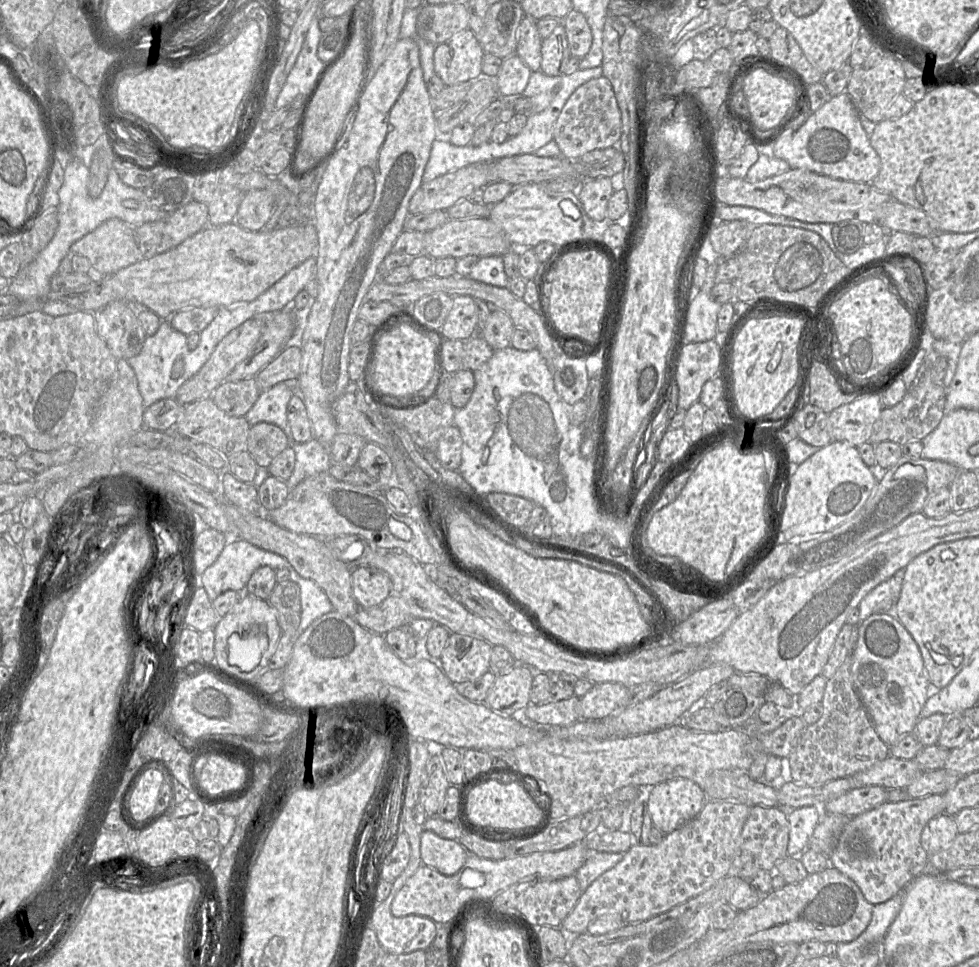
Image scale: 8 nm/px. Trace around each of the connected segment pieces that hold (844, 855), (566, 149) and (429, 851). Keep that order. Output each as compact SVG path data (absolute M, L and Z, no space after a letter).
M935 794L900 802L885 801L851 817L828 858L830 866L855 882L867 902L886 902L903 892L928 867L928 854L921 845L922 830L930 819L944 812L943 794Z
M601 76L587 81L571 94L554 124L553 139L562 157L578 161L587 152L617 146L621 130L621 114L612 86Z
M423 830L420 838L420 857L423 865L450 876L465 864L468 853L458 840L444 839L430 830Z

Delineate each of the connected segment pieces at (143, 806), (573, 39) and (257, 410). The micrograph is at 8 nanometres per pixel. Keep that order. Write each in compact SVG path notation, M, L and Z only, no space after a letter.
M154 768L143 773L129 799L129 808L135 820L142 820L155 812L162 787L162 773Z
M571 9L562 20L571 56L582 59L590 50L591 29L582 13Z
M277 383L261 392L257 401L244 416L250 426L259 422L274 424L291 440L291 427L287 416L288 403L296 392L293 383Z

